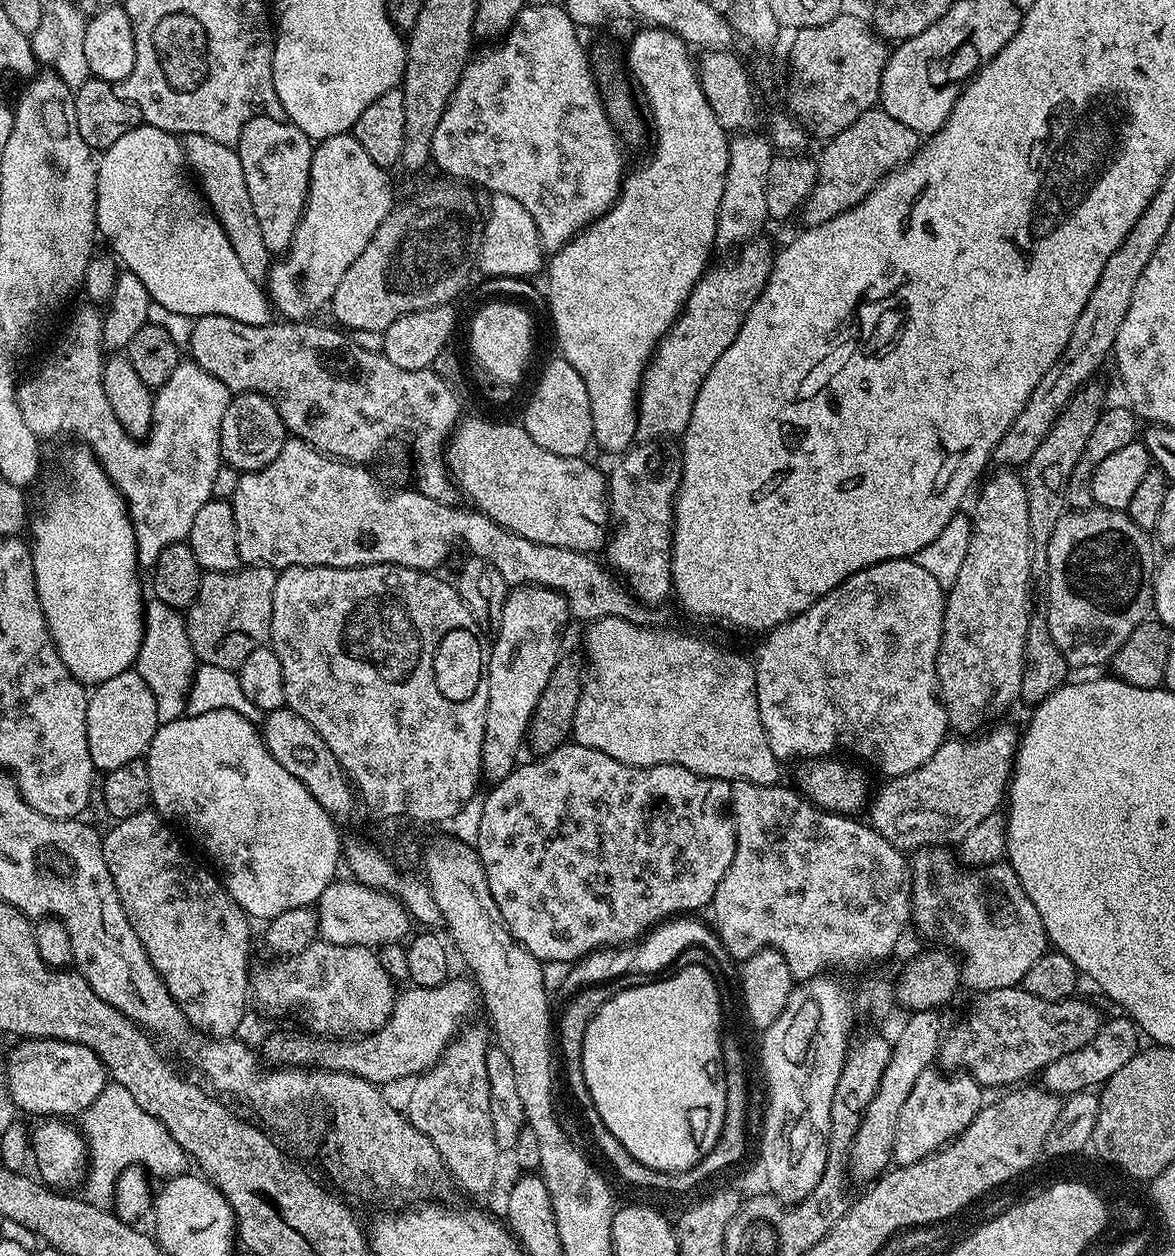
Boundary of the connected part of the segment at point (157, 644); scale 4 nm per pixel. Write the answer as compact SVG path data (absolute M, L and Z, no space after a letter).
M149 599L144 605L144 637L136 655L134 671L144 679L146 686L150 686L161 724L169 724L185 715L188 691L197 667L198 661L190 646L185 617L161 600Z

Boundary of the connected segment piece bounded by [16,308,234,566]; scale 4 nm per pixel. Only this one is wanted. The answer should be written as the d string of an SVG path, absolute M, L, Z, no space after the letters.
M80 308L72 316L64 337L52 348L52 353L40 364L40 369L29 380L21 379L16 390L16 401L22 410L22 418L30 430L38 438L45 441L55 436L76 435L81 445L91 448L93 456L100 461L100 467L112 480L124 503L128 507L128 518L136 535L136 555L139 563L145 566L155 564L158 554L166 550L166 546L187 541L190 526L194 526L194 514L202 510L208 500L213 499L212 487L222 461L220 458L220 427L222 414L226 414L226 406L232 401L233 393L214 374L206 374L202 366L191 362L181 362L174 374L166 378L161 388L155 389L152 402L152 428L146 439L141 442L126 434L114 418L114 410L110 410L110 402L106 402L106 394L102 386L102 326L103 315L92 308Z

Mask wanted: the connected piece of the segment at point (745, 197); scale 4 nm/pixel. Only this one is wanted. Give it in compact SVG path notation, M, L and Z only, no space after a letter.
M736 134L728 142L726 186L716 223L716 248L739 250L761 235L764 223L769 223L766 206L766 178L774 159L774 148L767 135Z

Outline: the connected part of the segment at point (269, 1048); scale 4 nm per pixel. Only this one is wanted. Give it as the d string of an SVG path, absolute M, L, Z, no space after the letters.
M453 977L438 987L413 985L408 988L397 995L390 1018L378 1031L351 1038L333 1038L308 1032L298 1034L274 1030L261 1044L261 1059L269 1067L303 1067L350 1073L377 1086L427 1072L459 1033L460 1020L470 1017L476 1004L478 1008L480 998L471 979Z

